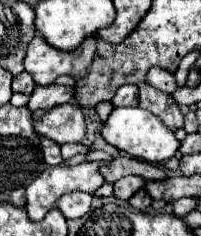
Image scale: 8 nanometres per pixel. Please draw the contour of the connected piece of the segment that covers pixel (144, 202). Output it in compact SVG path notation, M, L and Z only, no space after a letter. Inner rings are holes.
M140 189L136 195L132 195L132 199L128 199L128 203L130 203L134 209L144 211L144 209L148 209L148 207L150 207L152 199L150 199L150 195L148 195L144 189Z

